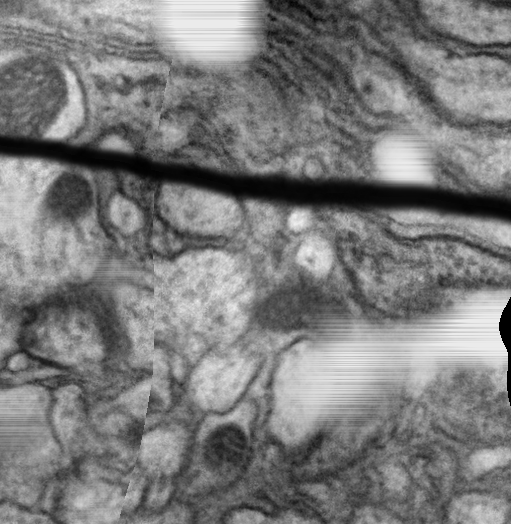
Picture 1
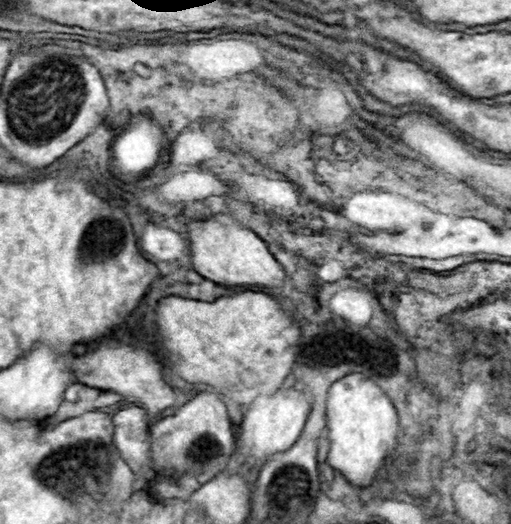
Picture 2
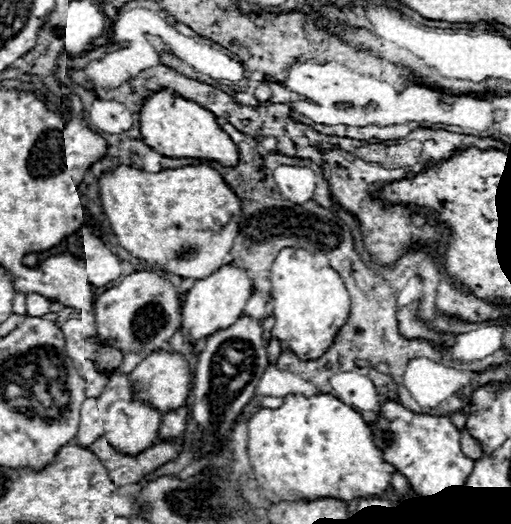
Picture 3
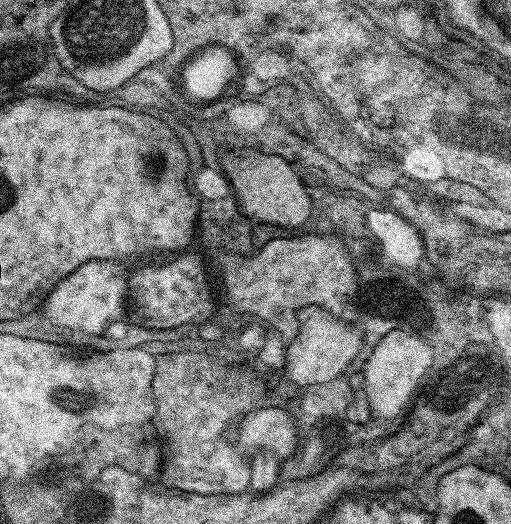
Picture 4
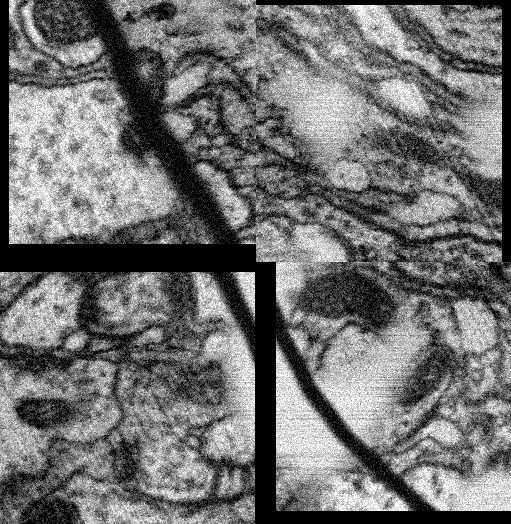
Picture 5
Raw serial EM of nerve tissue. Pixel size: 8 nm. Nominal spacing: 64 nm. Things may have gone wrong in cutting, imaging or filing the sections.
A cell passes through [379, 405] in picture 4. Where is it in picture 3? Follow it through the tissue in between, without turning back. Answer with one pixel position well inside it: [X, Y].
[311, 304]

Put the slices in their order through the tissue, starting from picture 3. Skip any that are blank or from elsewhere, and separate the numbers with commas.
3, 2, 1, 5, 4

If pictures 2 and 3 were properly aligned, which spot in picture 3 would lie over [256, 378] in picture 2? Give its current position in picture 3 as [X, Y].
[202, 247]

